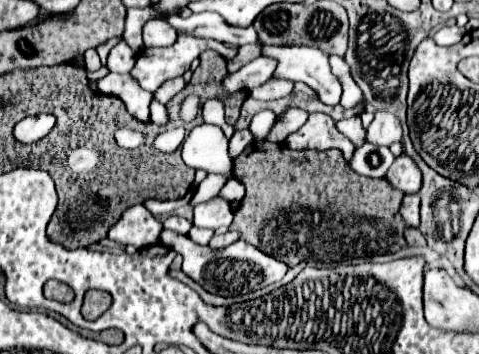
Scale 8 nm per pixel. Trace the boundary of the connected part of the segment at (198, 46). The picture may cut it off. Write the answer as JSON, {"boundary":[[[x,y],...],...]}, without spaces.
{"boundary":[[[179,35],[177,41],[175,41],[175,45],[171,45],[171,47],[165,47],[165,49],[161,49],[161,47],[143,49],[143,51],[139,53],[139,57],[137,57],[137,63],[135,63],[133,71],[131,71],[131,75],[139,81],[139,85],[141,85],[143,89],[155,93],[155,89],[159,89],[159,85],[163,85],[165,81],[175,79],[175,77],[181,77],[181,75],[191,67],[193,59],[197,59],[197,57],[199,57],[203,51],[207,51],[207,49],[217,49],[217,51],[221,51],[223,57],[227,57],[227,59],[235,57],[235,53],[237,53],[237,49],[231,49],[231,47],[227,47],[225,43],[219,43],[219,41],[215,41],[215,39],[201,39],[201,37],[193,37],[193,35]]]}

